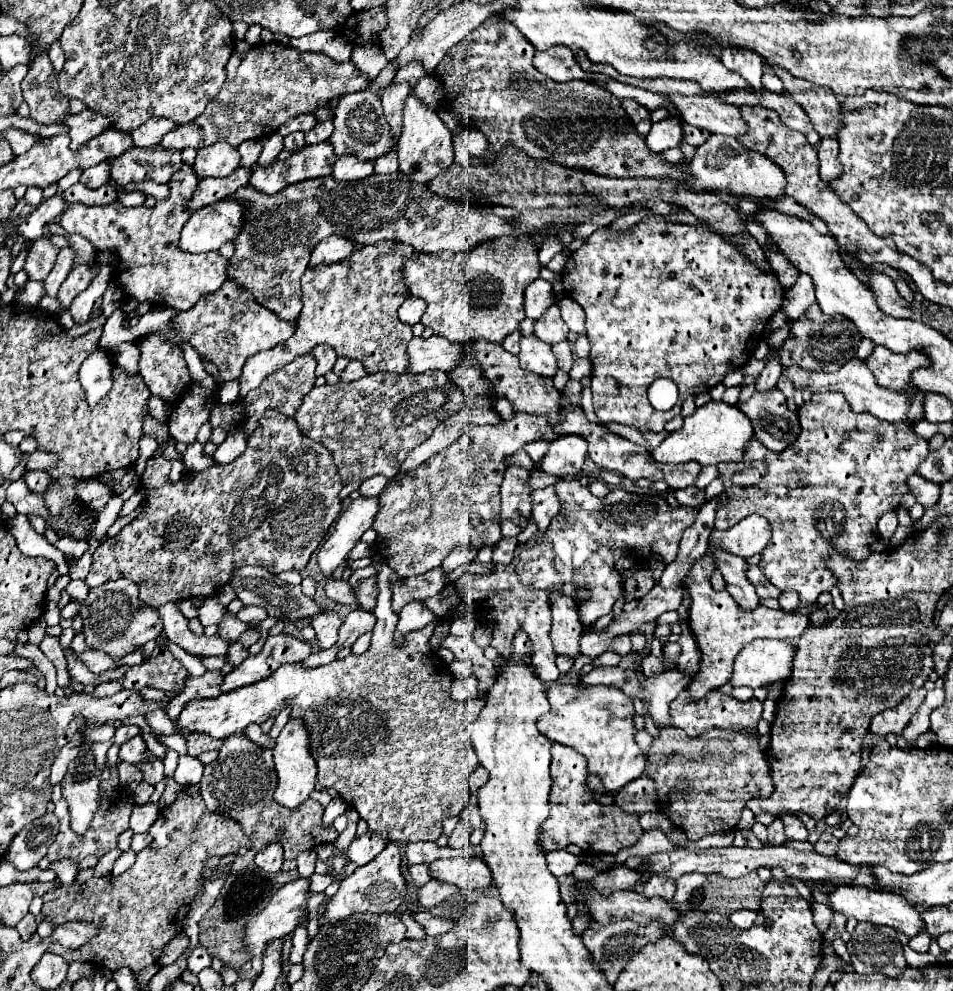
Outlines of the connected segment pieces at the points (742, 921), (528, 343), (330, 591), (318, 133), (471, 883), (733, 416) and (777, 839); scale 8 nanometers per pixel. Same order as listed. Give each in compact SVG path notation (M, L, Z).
M743 909L743 911L735 911L735 913L731 913L729 919L733 921L735 927L739 927L739 929L749 929L749 927L753 927L755 917L757 917L755 911L747 911L747 909Z
M535 335L521 339L519 361L521 361L521 367L525 367L525 371L533 371L541 377L553 377L557 371L551 345L545 345Z
M329 577L327 583L325 583L325 593L329 599L341 603L341 605L349 605L353 609L359 609L361 605L357 603L357 597L353 593L353 589L349 587L347 581L343 579L335 579L335 577Z
M319 121L315 129L311 129L309 133L305 133L305 141L307 145L313 145L313 143L323 143L329 139L329 135L333 133L333 121Z
M479 857L433 861L431 875L433 879L457 885L459 889L465 889L465 891L485 889L493 885L493 873L489 871L489 865Z
M709 401L693 415L683 419L683 427L671 431L657 447L649 447L649 453L659 463L689 463L719 465L723 461L743 461L747 441L753 437L751 421L733 405L723 401Z
M777 819L767 827L767 845L785 845L789 843L785 831L783 831L783 821Z

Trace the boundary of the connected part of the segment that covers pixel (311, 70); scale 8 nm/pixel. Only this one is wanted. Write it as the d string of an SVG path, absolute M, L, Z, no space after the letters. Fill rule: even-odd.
M259 43L249 49L241 59L237 75L223 85L223 89L209 101L209 107L193 119L193 123L177 125L161 141L161 147L183 151L187 147L201 149L217 141L227 141L239 147L249 139L263 139L277 131L289 117L313 113L317 107L327 105L335 97L343 97L353 91L363 91L371 79L359 73L353 61L337 63L325 53L297 51L289 45Z

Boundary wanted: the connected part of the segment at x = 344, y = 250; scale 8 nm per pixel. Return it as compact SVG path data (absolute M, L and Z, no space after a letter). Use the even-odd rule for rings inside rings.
M331 235L319 241L319 245L311 253L309 265L321 265L321 263L337 263L347 259L355 251L355 243L343 235Z

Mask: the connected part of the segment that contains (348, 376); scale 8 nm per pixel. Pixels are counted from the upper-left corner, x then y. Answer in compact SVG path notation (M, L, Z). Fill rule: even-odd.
M351 361L351 363L345 367L345 371L339 375L339 379L341 379L341 381L353 381L353 379L359 379L359 377L363 377L363 375L365 375L363 365L361 365L359 361Z

